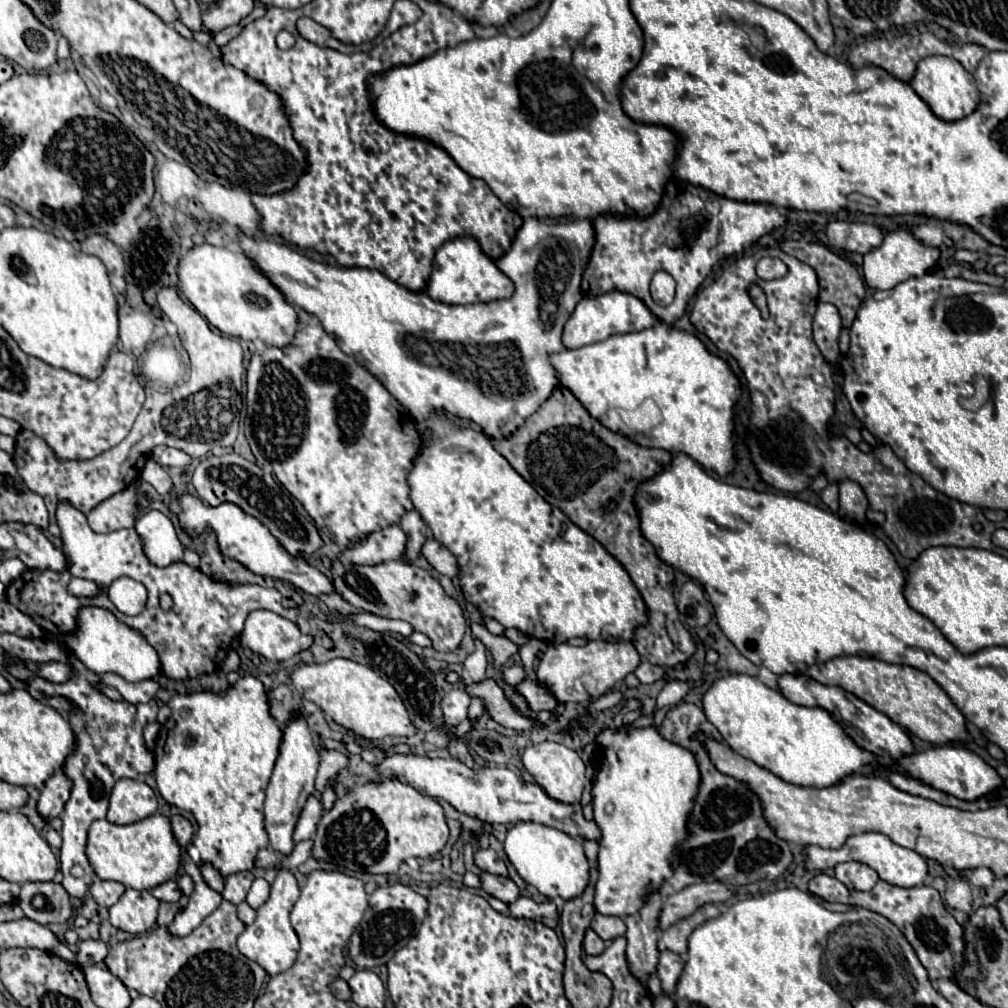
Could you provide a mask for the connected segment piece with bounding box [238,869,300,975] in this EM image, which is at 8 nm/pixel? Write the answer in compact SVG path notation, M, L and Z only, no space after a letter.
M282 869L276 877L276 881L272 883L272 891L270 891L270 899L258 909L256 921L252 925L248 925L244 929L244 933L238 937L238 951L242 955L246 955L248 959L254 959L268 975L278 975L286 969L290 969L296 961L298 955L298 937L290 925L290 911L294 907L294 903L298 901L298 883L294 879L294 875L288 869Z

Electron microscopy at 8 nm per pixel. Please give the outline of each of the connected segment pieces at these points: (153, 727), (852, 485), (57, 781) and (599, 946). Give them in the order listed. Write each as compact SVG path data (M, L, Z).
M148 723L146 729L144 729L144 743L148 749L154 749L154 743L156 743L156 735L158 735L158 729L160 729L160 723Z
M840 481L840 509L846 513L848 519L862 523L868 511L868 499L862 491L862 487L856 481Z
M58 769L48 781L46 787L40 793L40 801L38 801L38 813L44 819L54 819L62 813L68 797L70 797L70 789L72 789L72 781L70 777Z
M586 929L586 935L584 935L584 951L588 955L600 955L604 951L604 941L592 929Z

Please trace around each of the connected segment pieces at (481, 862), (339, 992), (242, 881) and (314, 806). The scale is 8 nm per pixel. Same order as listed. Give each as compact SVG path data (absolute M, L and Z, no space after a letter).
M478 849L474 851L474 863L486 871L486 873L494 873L494 875L508 875L504 861L496 855L494 849Z
M340 977L332 983L332 993L334 993L338 999L342 999L342 1001L350 1001L350 999L352 999L352 991L350 991L348 983L346 983L344 979L340 979Z
M242 871L242 873L236 873L236 875L230 875L224 883L224 891L222 891L222 897L228 899L230 903L242 903L246 899L246 893L250 889L254 881L254 875L250 871Z
M312 793L298 817L296 829L294 829L294 841L306 841L312 837L312 831L316 831L316 823L320 821L322 815L322 801L316 797L316 793Z

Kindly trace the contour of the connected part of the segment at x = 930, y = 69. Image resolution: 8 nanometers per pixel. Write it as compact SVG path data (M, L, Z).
M932 55L920 59L916 73L910 79L910 85L930 105L930 109L944 121L962 119L978 107L978 89L974 85L974 77L952 57Z

